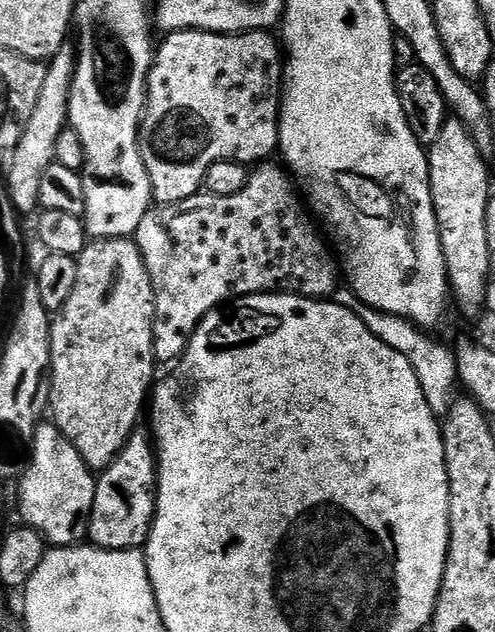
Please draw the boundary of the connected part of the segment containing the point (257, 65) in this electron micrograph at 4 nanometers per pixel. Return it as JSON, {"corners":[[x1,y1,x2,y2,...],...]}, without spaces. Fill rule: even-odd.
{"corners":[[189,28,183,32,171,32,166,41,157,45,154,53,154,65,150,68,146,83,146,109,142,112,142,126,138,129,138,144,142,147,144,166,148,170,148,178,152,182,154,200,159,205,175,204,184,198,199,195,200,189,206,183,208,166,221,160,237,160,247,166,266,162,270,155,279,151,278,147,278,117,282,107,282,85,284,83,284,52,277,39,273,40,270,32,241,32,235,36,225,36,219,32,201,32]]}

